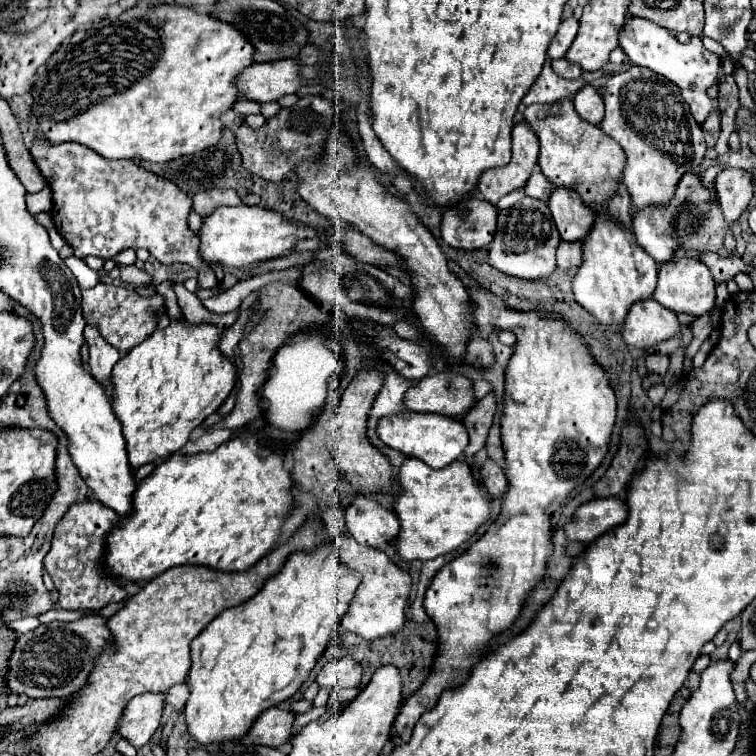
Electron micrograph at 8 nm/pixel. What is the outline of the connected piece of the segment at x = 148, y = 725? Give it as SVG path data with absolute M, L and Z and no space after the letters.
M141 694L133 698L119 722L119 734L127 738L135 748L149 744L157 728L161 726L165 708L165 694Z

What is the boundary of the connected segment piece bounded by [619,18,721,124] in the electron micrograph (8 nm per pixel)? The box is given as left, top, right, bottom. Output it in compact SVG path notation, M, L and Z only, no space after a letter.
M631 18L629 22L623 24L621 28L621 34L619 34L619 44L623 48L623 52L629 56L629 60L637 66L645 66L661 76L665 76L667 80L671 80L673 84L677 84L681 88L681 96L683 100L689 104L689 110L693 114L693 118L697 120L697 124L703 124L705 118L717 110L721 112L719 108L719 102L717 98L711 98L705 90L709 86L713 86L713 82L717 82L717 76L719 76L719 68L721 68L721 60L717 54L709 52L699 38L693 38L691 42L687 44L681 44L679 40L675 40L675 36L649 22L649 20L641 20L641 18Z

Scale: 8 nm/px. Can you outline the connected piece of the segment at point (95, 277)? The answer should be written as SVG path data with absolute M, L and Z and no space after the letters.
M87 264L81 266L81 274L75 274L75 278L77 278L81 288L91 288L99 282L99 274L95 270L91 270Z

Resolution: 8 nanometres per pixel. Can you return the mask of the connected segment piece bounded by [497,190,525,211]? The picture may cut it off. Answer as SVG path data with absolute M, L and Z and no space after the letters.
M514 190L513 192L505 195L499 200L497 204L497 209L499 211L507 210L507 208L511 208L513 204L520 201L523 197L525 197L524 190Z

